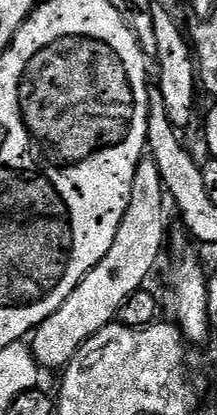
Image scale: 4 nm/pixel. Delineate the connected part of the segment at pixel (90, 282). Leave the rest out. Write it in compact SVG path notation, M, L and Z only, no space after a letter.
M146 156L135 168L127 212L119 224L119 232L115 232L115 241L107 251L107 256L103 256L103 260L99 260L99 264L95 264L95 268L83 276L75 292L67 296L64 304L51 312L51 316L47 316L47 320L43 320L43 324L33 331L31 345L38 366L46 371L60 371L68 366L84 342L91 340L95 332L116 319L123 300L148 283L145 281L156 268L161 249L167 246L165 202L167 206L165 185L159 176L159 168L153 158Z

